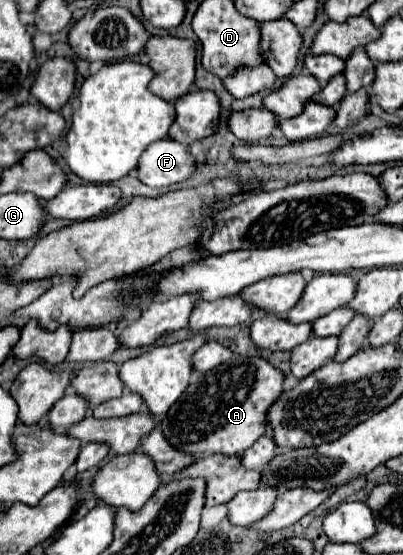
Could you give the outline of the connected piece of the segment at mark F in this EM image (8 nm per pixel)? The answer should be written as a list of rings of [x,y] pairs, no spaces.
[[[161,139],[149,145],[137,163],[137,179],[147,187],[167,187],[193,173],[193,157],[177,141]]]

